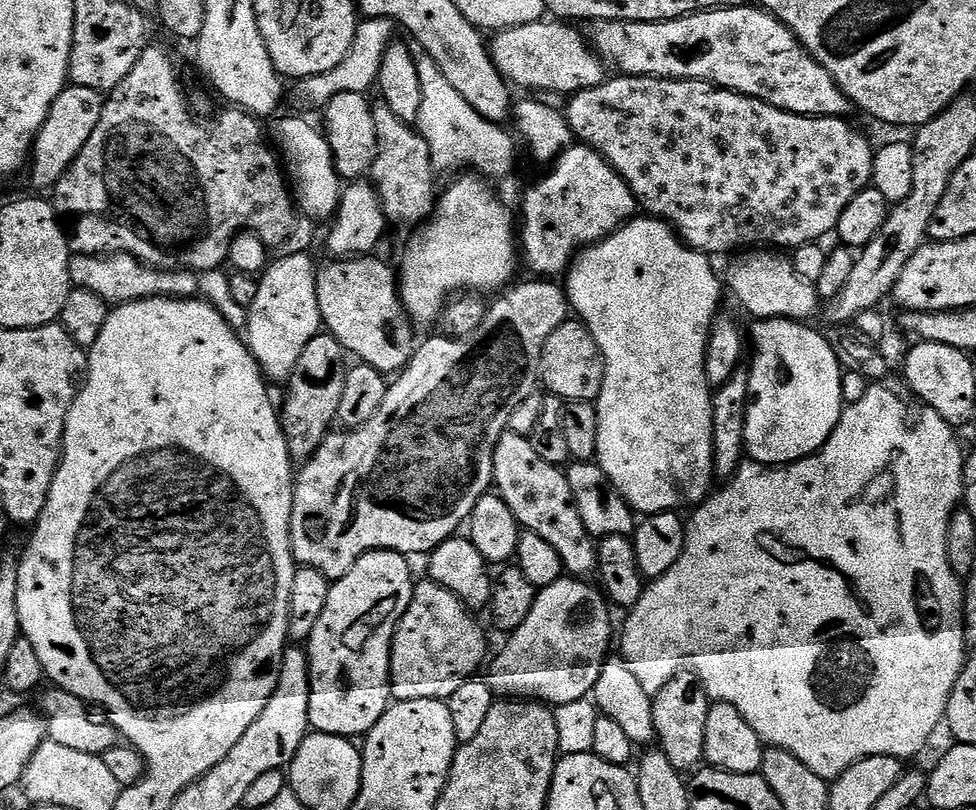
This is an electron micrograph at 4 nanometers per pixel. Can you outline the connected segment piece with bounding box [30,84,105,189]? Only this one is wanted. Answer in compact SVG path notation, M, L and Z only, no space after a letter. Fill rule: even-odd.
M72 84L58 94L56 101L50 106L46 122L36 135L36 143L30 153L30 169L32 168L32 184L36 188L51 189L66 174L66 170L74 162L74 158L82 150L94 134L94 126L98 126L98 118L102 118L105 97L97 88L87 88Z

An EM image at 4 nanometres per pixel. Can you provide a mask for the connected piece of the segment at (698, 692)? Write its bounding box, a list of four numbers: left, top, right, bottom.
[652,671,710,774]

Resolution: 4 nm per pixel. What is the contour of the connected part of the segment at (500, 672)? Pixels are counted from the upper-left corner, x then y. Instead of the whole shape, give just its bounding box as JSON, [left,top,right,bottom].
[486,576,612,706]

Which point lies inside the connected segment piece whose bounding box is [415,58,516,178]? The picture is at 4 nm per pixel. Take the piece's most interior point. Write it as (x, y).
(459, 137)

